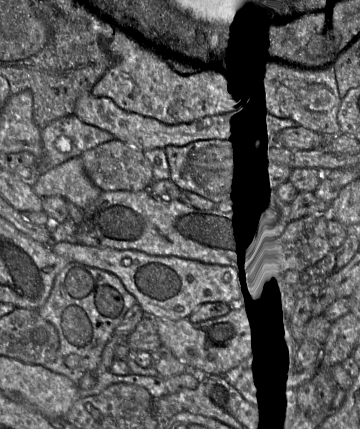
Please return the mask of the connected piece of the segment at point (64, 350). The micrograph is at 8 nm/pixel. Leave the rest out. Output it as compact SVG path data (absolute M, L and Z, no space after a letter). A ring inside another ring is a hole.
M74 261L66 265L56 275L47 301L37 309L40 316L55 327L59 336L55 359L42 366L68 377L79 387L86 373L97 370L106 345L127 311L136 303L136 299L114 274ZM71 354L80 356L77 368L66 365L66 358Z

